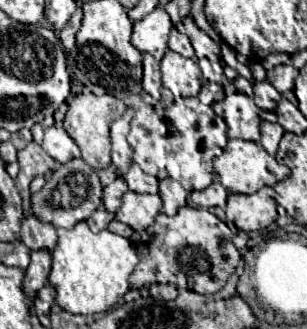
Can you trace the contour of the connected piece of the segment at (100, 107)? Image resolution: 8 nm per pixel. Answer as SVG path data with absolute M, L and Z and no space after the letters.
M84 90L76 94L68 102L68 112L64 116L64 130L68 136L78 144L82 150L82 160L92 166L94 170L98 168L108 168L110 166L110 124L120 118L126 112L126 104L110 94L96 96L90 90Z

